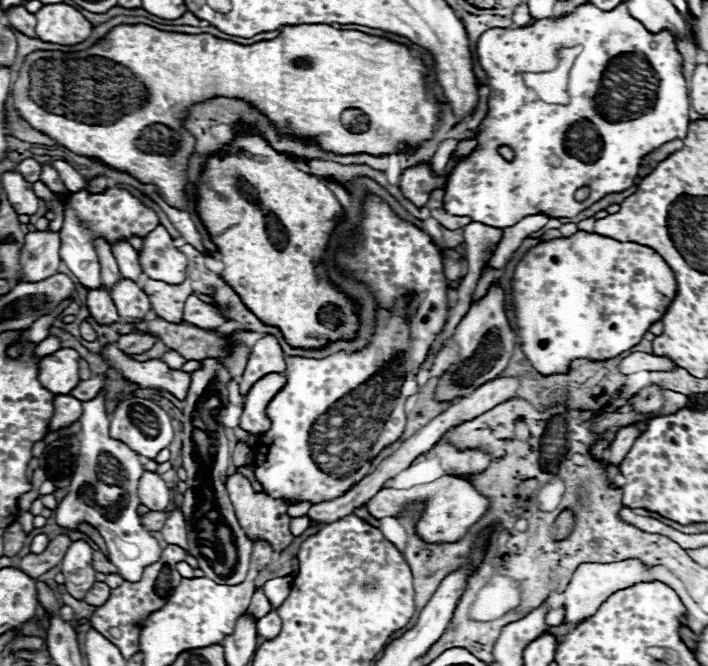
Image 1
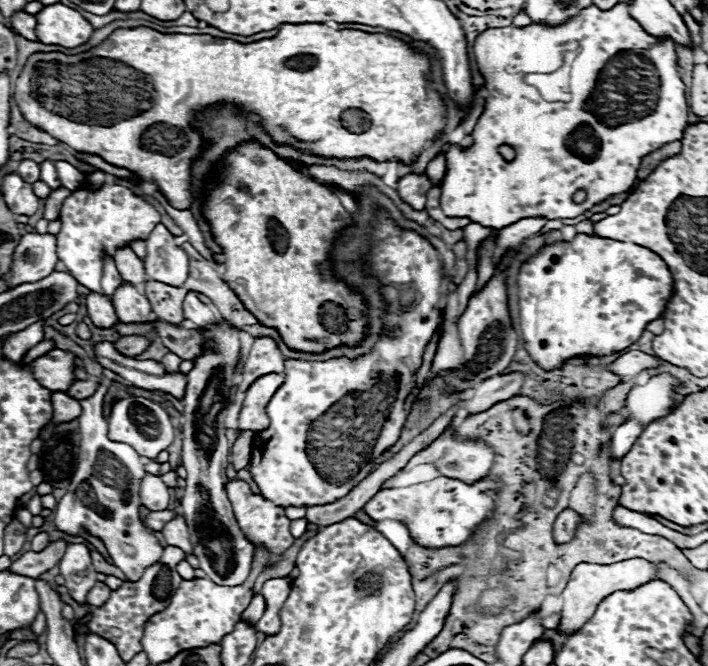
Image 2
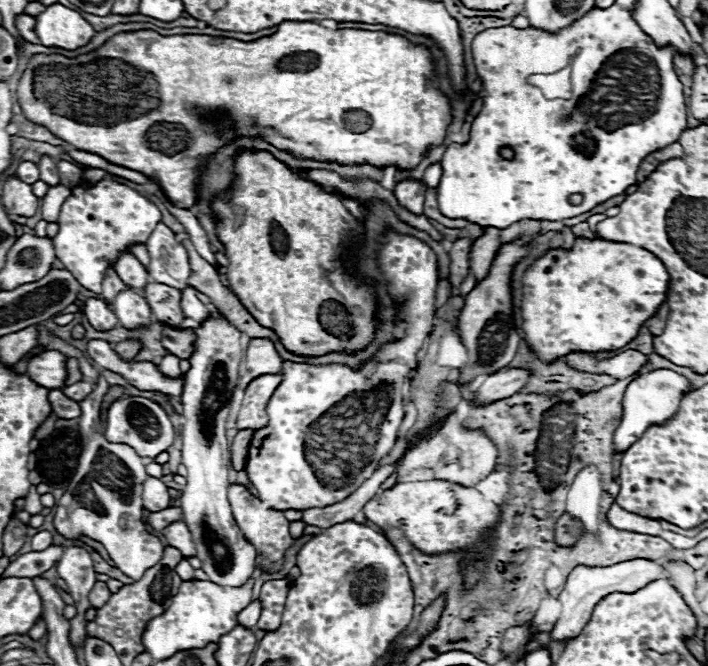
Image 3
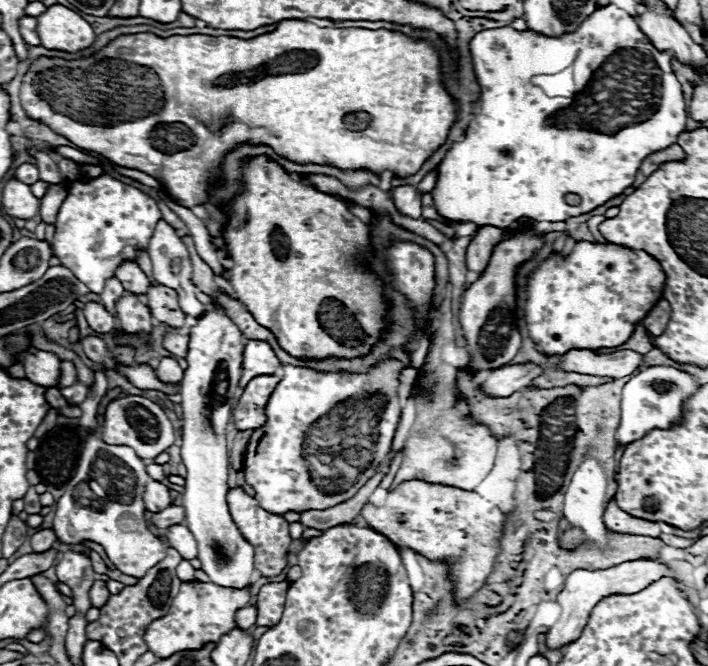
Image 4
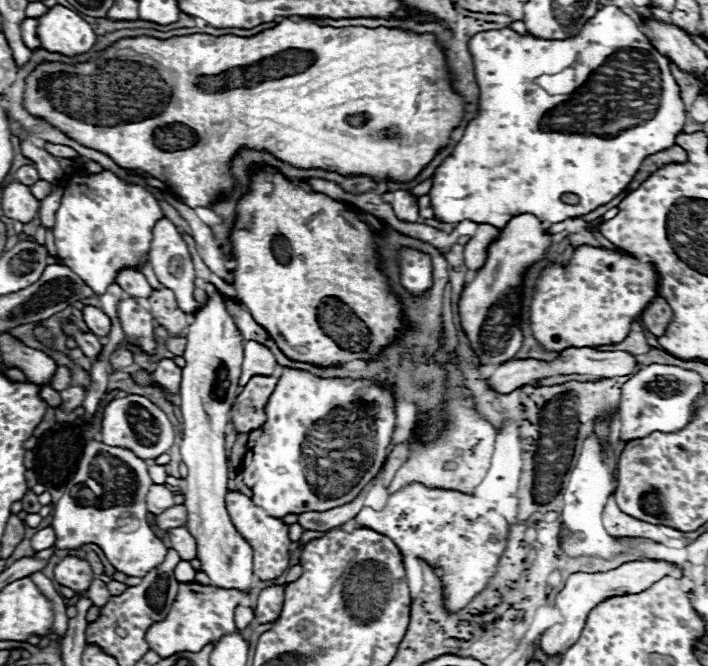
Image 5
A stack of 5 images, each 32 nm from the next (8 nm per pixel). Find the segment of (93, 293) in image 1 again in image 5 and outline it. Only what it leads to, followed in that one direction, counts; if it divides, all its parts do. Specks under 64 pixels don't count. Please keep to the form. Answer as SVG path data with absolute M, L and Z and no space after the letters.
M86 306L82 312L84 312L84 322L88 330L100 340L106 338L110 332L110 318L100 308L94 308L94 306Z

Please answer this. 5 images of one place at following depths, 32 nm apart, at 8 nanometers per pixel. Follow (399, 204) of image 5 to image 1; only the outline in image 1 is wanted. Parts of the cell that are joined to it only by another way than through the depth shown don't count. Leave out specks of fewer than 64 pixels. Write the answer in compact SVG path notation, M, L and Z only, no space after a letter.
M428 164L418 168L408 168L400 178L400 192L406 200L410 200L414 206L422 208L428 202L428 196L434 188L444 188L444 176L436 178L432 176Z

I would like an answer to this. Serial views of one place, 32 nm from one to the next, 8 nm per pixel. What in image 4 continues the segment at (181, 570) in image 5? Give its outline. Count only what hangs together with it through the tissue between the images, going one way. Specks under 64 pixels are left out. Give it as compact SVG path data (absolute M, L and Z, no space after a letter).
M182 560L182 562L178 564L178 568L176 568L176 576L178 576L182 582L194 580L195 572L196 570L190 566L190 562L188 562L188 560Z

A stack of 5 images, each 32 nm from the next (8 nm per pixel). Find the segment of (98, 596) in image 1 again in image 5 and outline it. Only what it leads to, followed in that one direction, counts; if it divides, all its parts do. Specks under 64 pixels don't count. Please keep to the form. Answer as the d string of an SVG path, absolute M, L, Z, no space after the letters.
M92 580L90 588L88 588L88 598L92 600L94 606L102 608L102 606L108 602L110 592L108 592L108 588L106 588L106 584L104 584L102 580Z

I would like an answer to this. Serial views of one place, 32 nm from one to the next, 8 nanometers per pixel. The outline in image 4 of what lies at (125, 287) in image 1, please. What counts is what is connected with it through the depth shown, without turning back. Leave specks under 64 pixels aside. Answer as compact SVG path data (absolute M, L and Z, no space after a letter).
M126 294L116 302L116 318L126 334L150 334L152 314L138 296Z

